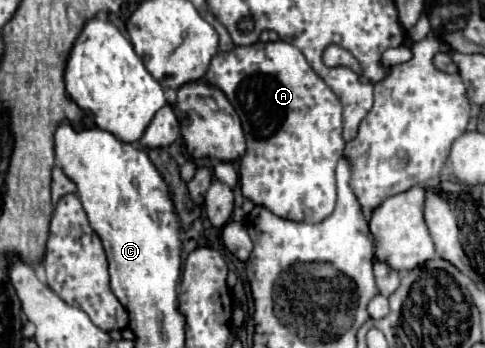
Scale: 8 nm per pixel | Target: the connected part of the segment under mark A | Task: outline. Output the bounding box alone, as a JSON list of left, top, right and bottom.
[204,40,344,222]

